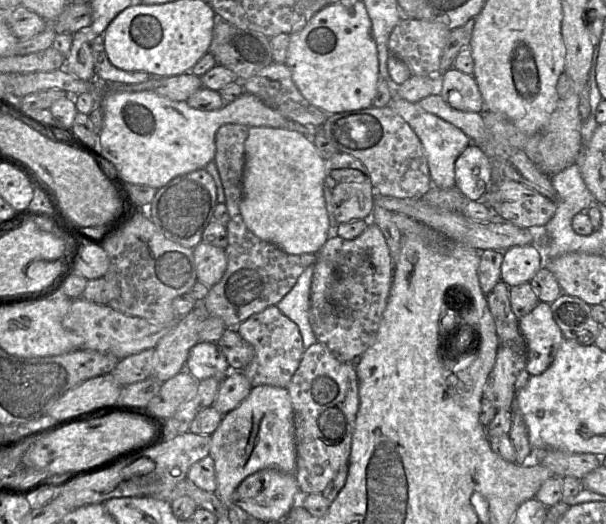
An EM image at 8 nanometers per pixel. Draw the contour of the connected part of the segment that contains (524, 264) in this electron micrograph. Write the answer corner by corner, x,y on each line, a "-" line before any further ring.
533,244
511,247
503,252
501,280
508,287
529,283
544,260
542,251

